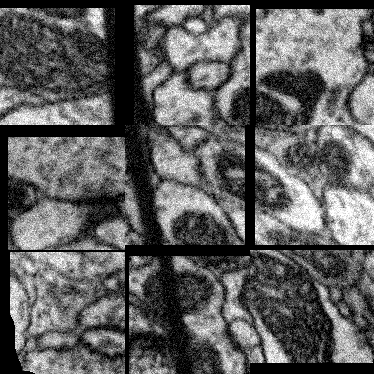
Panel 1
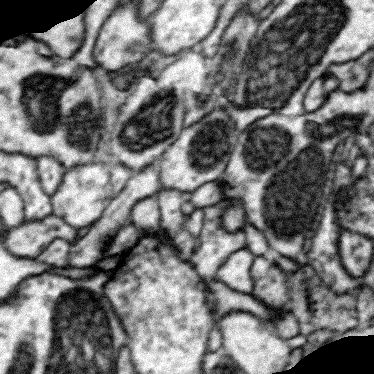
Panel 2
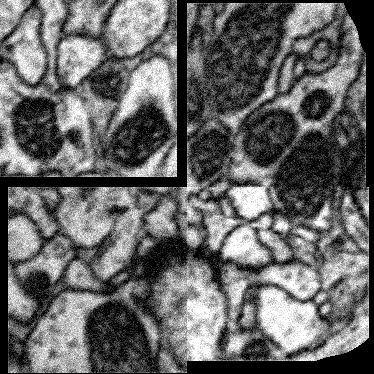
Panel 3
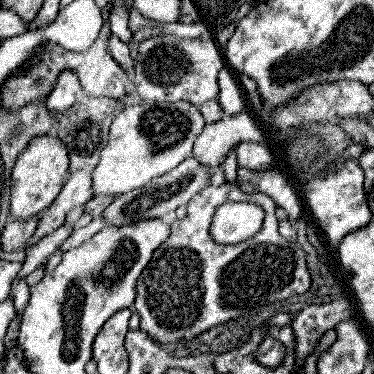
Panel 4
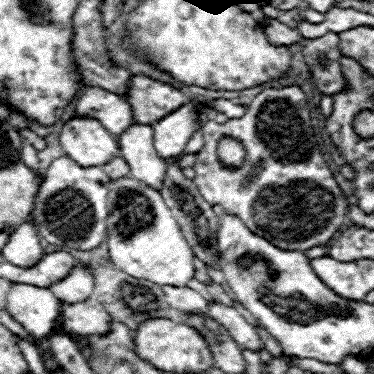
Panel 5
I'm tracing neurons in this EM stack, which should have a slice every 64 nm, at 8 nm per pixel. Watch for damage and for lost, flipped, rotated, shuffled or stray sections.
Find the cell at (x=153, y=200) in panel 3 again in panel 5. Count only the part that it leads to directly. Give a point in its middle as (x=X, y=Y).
(x=117, y=169)

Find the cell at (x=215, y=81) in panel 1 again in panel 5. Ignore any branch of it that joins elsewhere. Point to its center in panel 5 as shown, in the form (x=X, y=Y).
(x=53, y=266)

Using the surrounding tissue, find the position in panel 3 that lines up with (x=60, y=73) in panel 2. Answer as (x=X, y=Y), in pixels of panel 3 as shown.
(x=49, y=95)

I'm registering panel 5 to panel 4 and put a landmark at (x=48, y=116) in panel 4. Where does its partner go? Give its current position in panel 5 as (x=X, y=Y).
(x=122, y=340)

